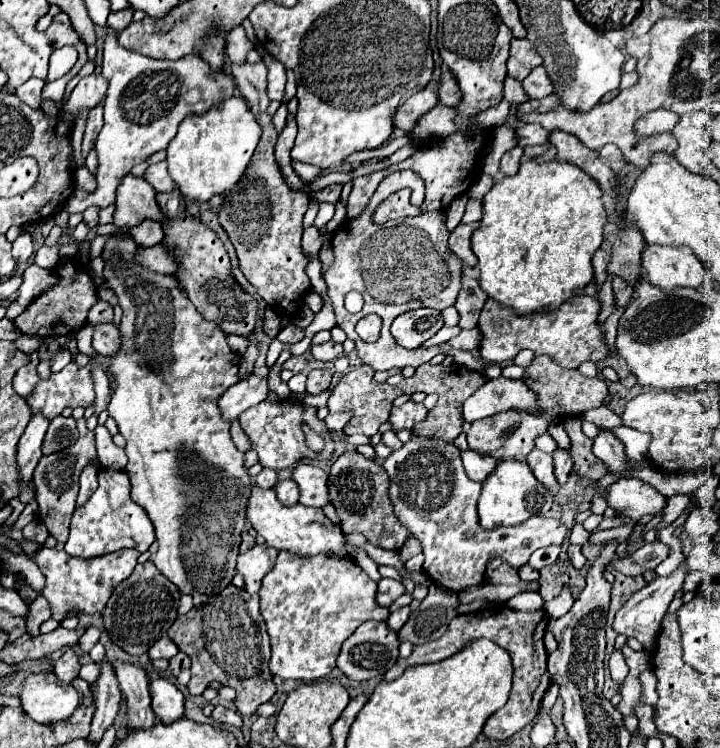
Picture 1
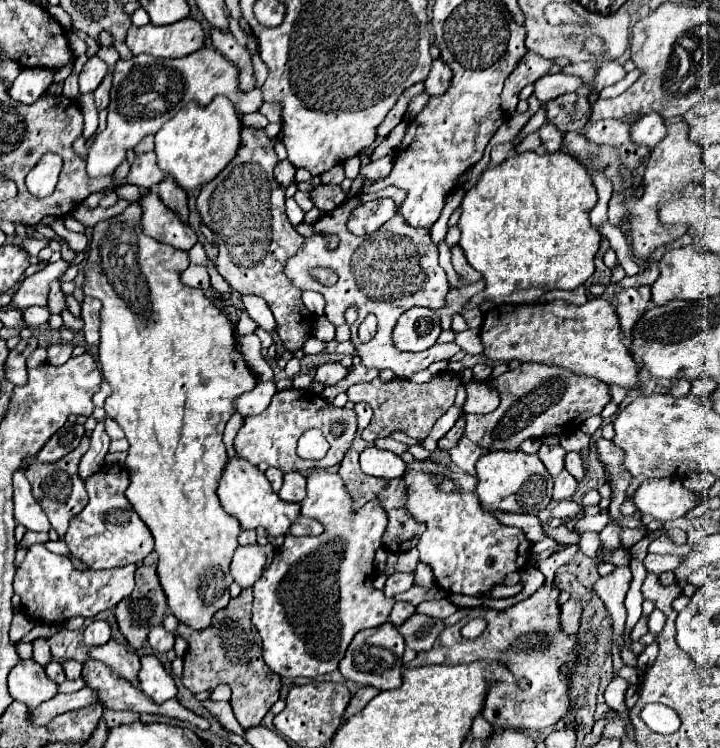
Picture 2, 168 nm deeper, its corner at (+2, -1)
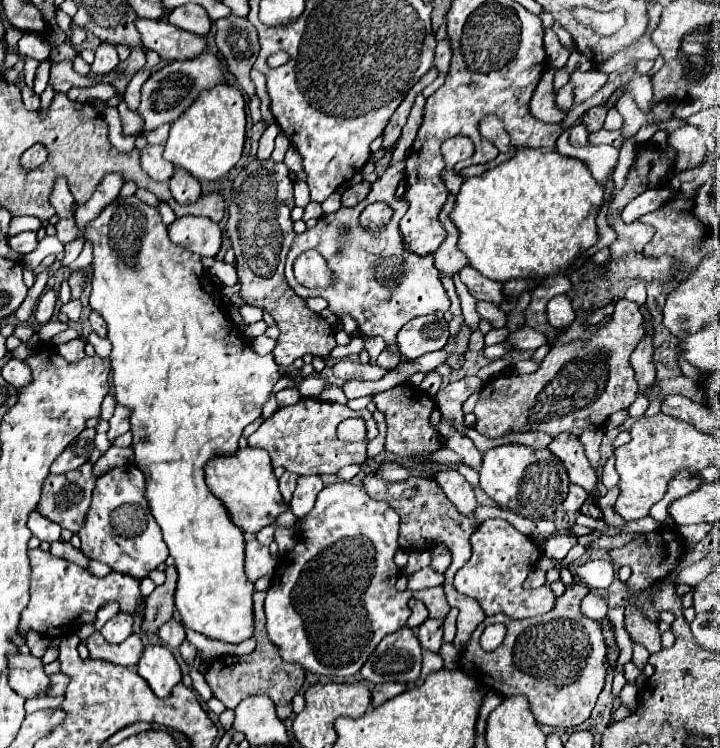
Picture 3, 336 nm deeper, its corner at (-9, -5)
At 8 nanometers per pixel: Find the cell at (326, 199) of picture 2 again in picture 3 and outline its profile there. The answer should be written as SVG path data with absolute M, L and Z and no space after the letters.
M362 180L360 184L350 186L350 188L342 194L342 204L344 204L344 206L356 206L358 202L362 202L362 200L368 196L368 192L370 192L370 182Z

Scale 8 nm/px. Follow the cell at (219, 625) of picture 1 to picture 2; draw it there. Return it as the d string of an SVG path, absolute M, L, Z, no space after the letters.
M245 588L237 598L229 600L229 606L213 618L213 624L203 630L193 630L185 624L177 626L177 634L187 642L187 652L183 656L185 672L183 686L193 694L203 690L213 690L217 684L229 684L233 690L231 708L237 722L247 730L257 726L269 708L279 700L281 678L271 672L263 660L263 648L259 632L249 624L253 602L253 590Z

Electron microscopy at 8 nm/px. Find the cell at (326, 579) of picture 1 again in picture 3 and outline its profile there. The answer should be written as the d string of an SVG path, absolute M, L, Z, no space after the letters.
M350 482L330 484L318 494L312 512L302 518L294 550L280 558L266 596L266 630L270 640L280 648L282 660L296 662L306 672L320 676L354 676L386 634L406 626L412 592L398 592L394 588L400 576L400 568L394 564L398 524L400 516L390 504L372 500L362 488Z

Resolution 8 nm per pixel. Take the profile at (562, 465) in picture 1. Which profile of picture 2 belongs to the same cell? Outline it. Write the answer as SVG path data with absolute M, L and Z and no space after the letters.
M565 470L561 474L557 474L555 478L555 488L553 488L553 500L565 500L569 498L573 492L575 492L575 486L577 486L577 480Z

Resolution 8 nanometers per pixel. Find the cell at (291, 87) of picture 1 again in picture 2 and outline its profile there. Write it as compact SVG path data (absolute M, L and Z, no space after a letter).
M264 102L259 112L262 113L270 123L281 122L281 106L277 103Z

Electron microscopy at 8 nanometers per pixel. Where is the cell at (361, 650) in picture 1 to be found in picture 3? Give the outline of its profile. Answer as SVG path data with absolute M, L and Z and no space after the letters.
M400 628L384 636L378 648L372 652L360 674L366 682L408 682L414 684L420 676L422 648L416 634L410 628Z

